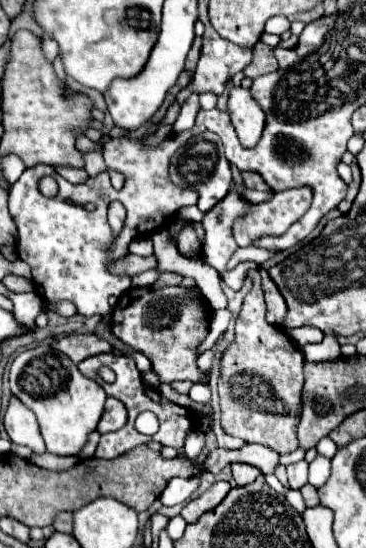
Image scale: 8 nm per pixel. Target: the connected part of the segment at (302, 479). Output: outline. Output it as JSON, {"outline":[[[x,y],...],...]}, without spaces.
{"outline":[[[305,460],[287,466],[287,482],[289,482],[289,488],[293,490],[299,490],[301,486],[307,484],[307,462]]]}

